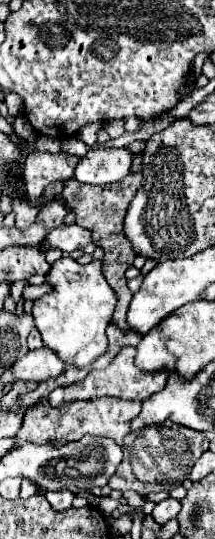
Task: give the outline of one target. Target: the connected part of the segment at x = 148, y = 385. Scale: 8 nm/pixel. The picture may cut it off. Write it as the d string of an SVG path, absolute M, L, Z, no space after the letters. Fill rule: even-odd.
M123 347L115 359L111 361L111 365L107 369L101 371L91 371L85 381L79 381L79 385L71 385L67 389L55 389L49 393L47 401L51 407L61 407L63 403L69 401L89 401L89 399L97 399L97 397L119 397L119 399L133 399L133 401L145 401L147 397L151 397L155 391L159 391L165 381L167 381L167 373L141 373L139 367L135 365L135 347Z

